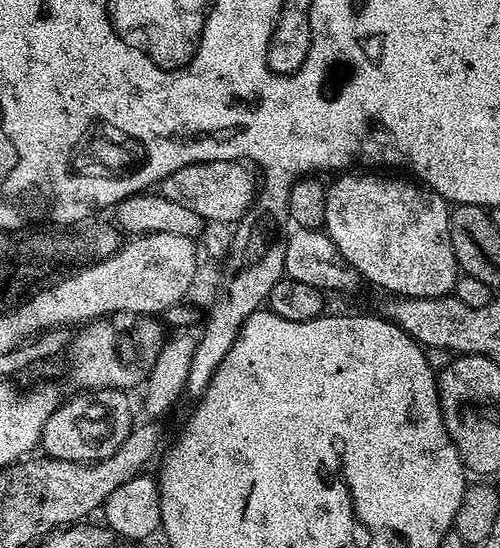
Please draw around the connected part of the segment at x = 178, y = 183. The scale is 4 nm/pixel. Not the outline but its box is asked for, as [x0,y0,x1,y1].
[159,160,257,224]

